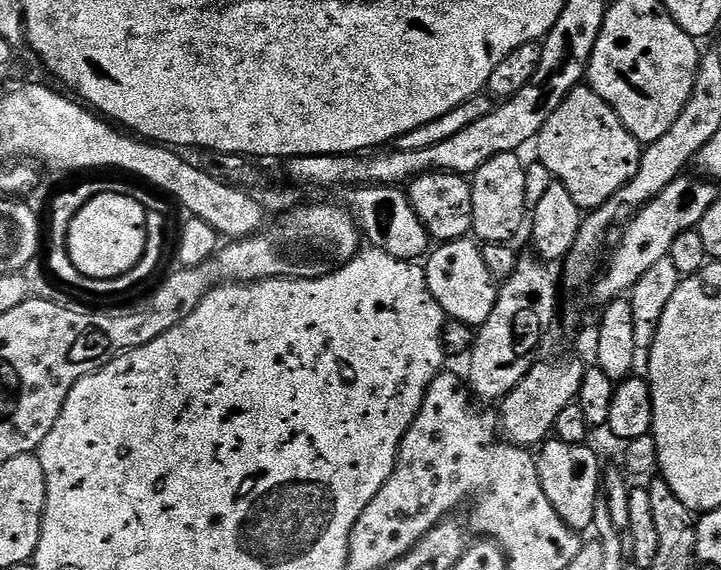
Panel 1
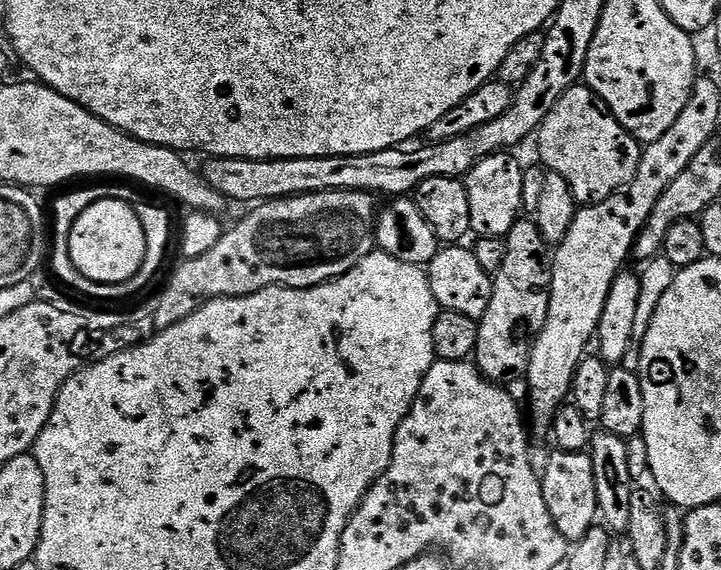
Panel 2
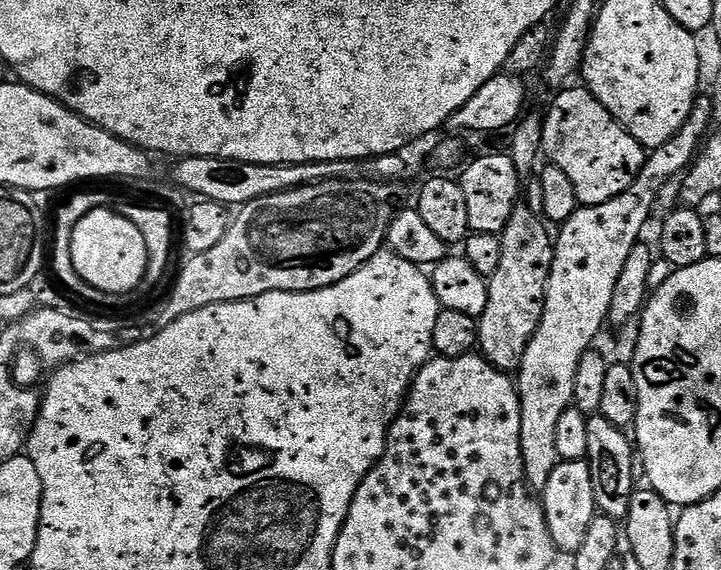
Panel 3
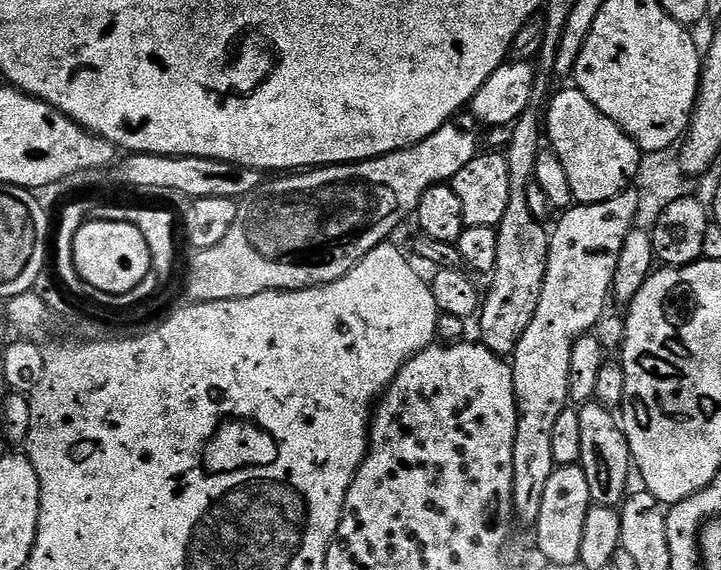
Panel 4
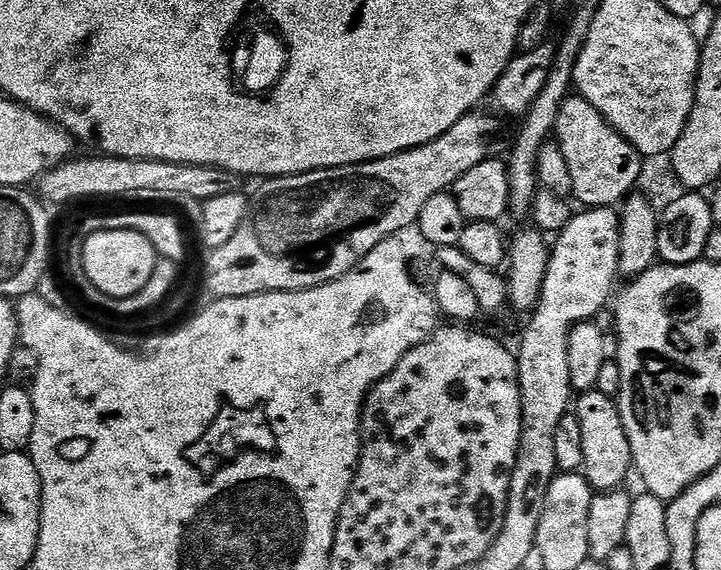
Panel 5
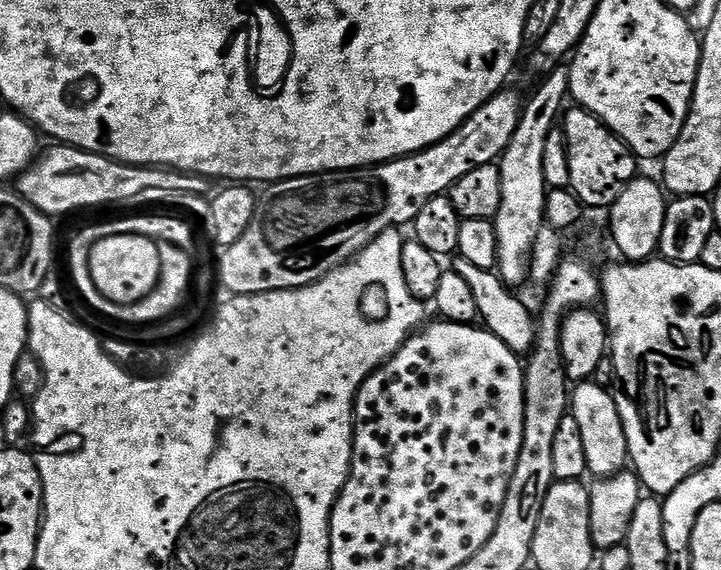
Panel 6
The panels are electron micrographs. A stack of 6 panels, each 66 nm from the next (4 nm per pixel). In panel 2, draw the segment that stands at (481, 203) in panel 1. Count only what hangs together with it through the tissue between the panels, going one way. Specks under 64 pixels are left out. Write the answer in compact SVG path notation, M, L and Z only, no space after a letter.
M511 151L495 152L482 162L478 162L463 177L466 194L470 198L470 226L477 237L507 236L509 230L521 219L524 203L522 202L522 182L524 168L515 160Z

